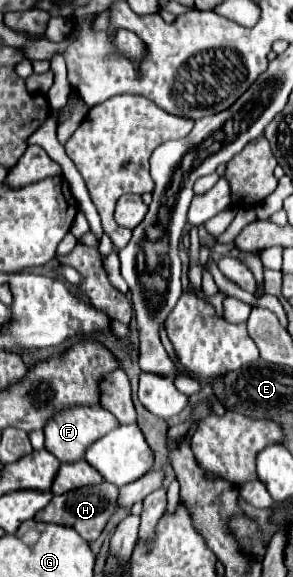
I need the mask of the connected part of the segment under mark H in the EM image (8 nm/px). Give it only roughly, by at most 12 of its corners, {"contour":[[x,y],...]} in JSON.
{"contour":[[111,482],[55,496],[37,522],[73,528],[91,544],[117,512]]}

